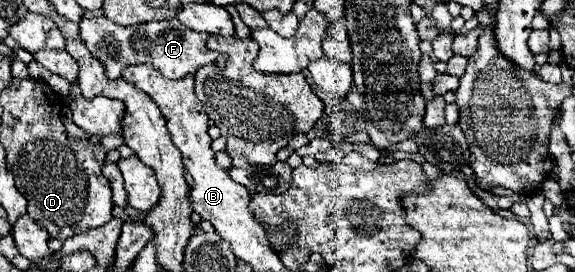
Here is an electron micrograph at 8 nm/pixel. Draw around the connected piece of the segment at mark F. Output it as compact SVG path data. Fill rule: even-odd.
M100 16L80 20L80 38L86 48L104 64L104 74L110 80L122 78L122 68L128 64L144 64L150 62L156 70L160 70L166 78L184 78L194 74L198 68L216 62L218 54L206 48L208 34L198 34L194 30L184 28L176 18L164 22L146 22L136 26L118 26L112 20Z

